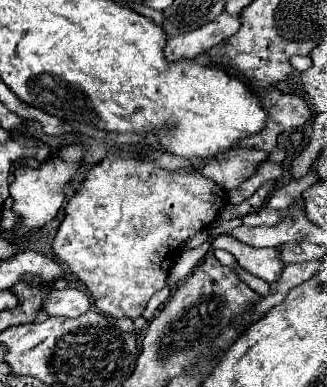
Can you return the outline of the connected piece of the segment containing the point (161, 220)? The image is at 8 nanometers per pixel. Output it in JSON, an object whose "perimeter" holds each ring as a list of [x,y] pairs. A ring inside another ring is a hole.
{"perimeter":[[[118,152],[116,156],[108,156],[92,166],[92,170],[82,180],[80,190],[66,202],[66,216],[58,228],[52,248],[54,254],[70,268],[70,272],[86,284],[94,296],[98,312],[112,318],[130,316],[134,320],[144,312],[152,294],[166,286],[168,270],[174,266],[176,256],[180,254],[180,242],[206,228],[226,204],[226,190],[212,180],[202,178],[200,174],[172,174],[168,170],[156,168],[152,162],[144,162],[132,154]],[[168,216],[172,222],[166,222]]]}

